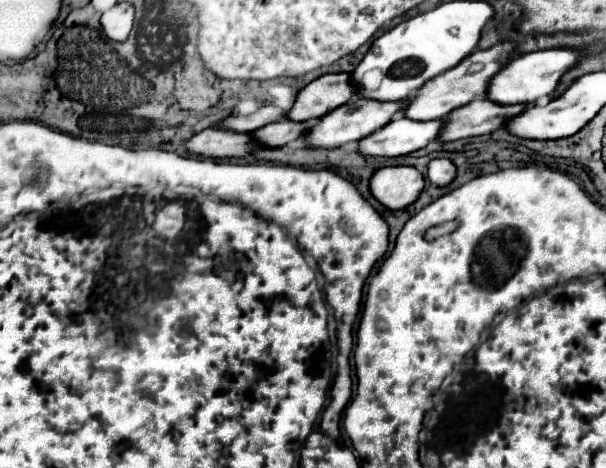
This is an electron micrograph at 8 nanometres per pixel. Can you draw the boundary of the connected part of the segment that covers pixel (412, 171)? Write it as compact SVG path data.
M383 167L371 177L373 197L387 209L405 209L417 201L425 185L415 167Z

